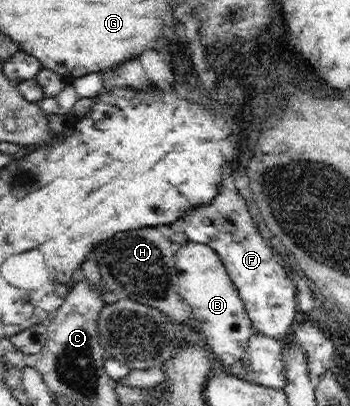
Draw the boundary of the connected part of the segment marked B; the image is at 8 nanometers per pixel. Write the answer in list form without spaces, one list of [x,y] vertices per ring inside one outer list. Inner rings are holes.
[[[189,239],[179,247],[176,254],[178,293],[191,306],[194,319],[200,324],[200,334],[216,359],[230,367],[241,360],[246,352],[253,331],[251,319],[215,249]]]

